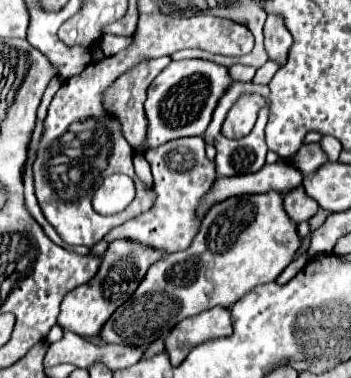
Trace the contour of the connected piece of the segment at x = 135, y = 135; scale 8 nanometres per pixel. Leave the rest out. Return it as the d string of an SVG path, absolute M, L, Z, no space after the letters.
M154 58L154 60L144 60L142 64L136 64L134 68L130 68L130 72L126 72L106 90L106 110L112 116L118 116L118 122L122 124L122 134L126 136L126 140L130 142L130 146L134 150L138 150L138 146L146 140L146 114L144 114L144 100L146 100L146 90L150 86L150 82L154 80L154 76L158 76L158 72L162 72L168 66L168 58Z

